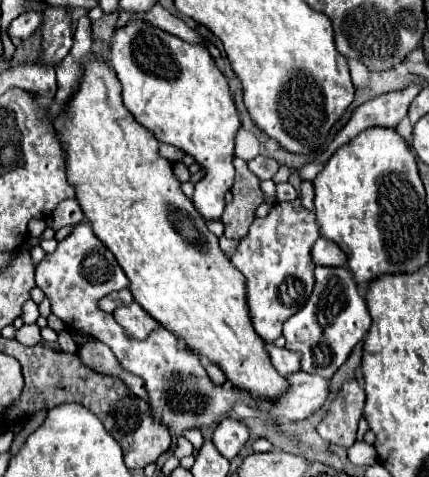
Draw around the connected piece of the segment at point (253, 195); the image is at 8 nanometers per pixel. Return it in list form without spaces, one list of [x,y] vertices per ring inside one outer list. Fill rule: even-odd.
[[[234,158],[236,166],[236,182],[232,188],[234,200],[224,208],[222,222],[226,226],[226,238],[244,238],[254,220],[256,208],[264,202],[264,192],[260,188],[258,176],[248,170],[248,164],[240,158]]]

